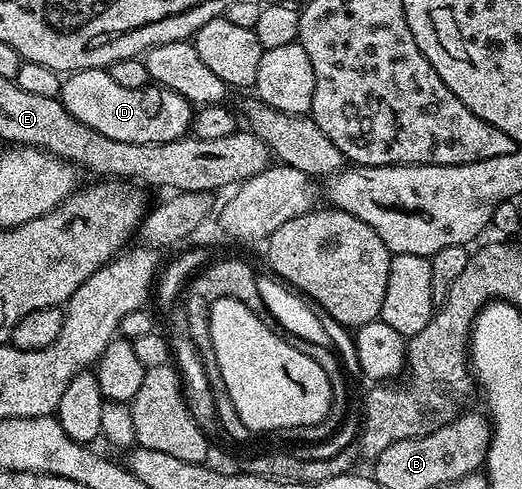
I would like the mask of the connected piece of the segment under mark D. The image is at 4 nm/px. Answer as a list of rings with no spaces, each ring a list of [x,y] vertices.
[[[85,68],[69,73],[62,81],[62,104],[80,122],[100,130],[116,142],[172,142],[183,139],[192,128],[192,105],[180,94],[161,86],[128,90],[116,86],[105,68]]]

